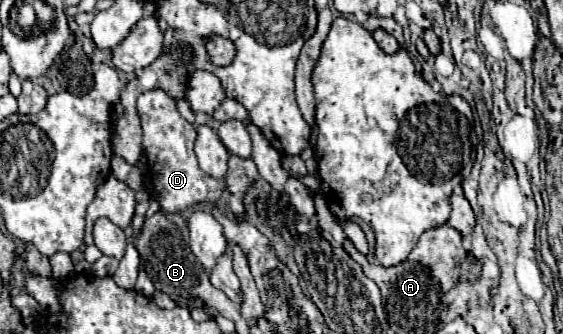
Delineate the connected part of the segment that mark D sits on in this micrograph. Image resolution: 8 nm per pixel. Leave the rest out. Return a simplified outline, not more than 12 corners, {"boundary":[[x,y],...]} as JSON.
{"boundary":[[159,89],[137,97],[147,187],[161,211],[217,201],[195,127]]}

